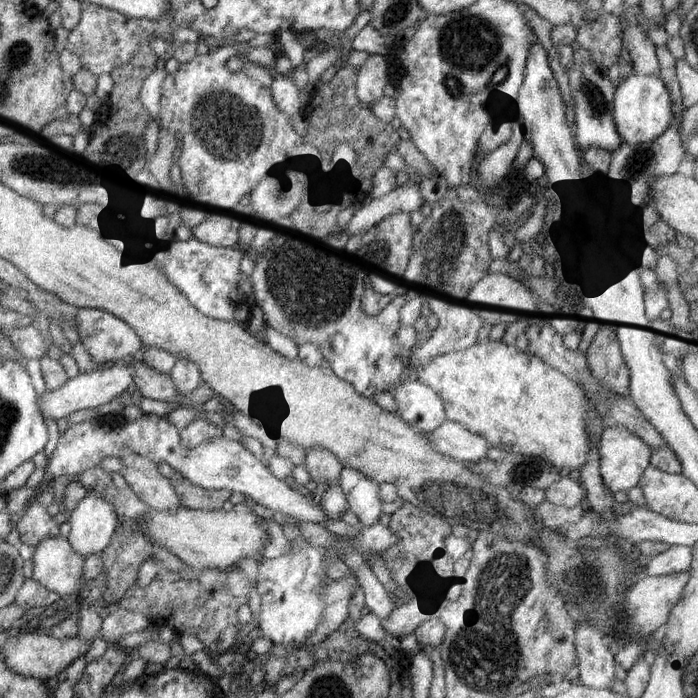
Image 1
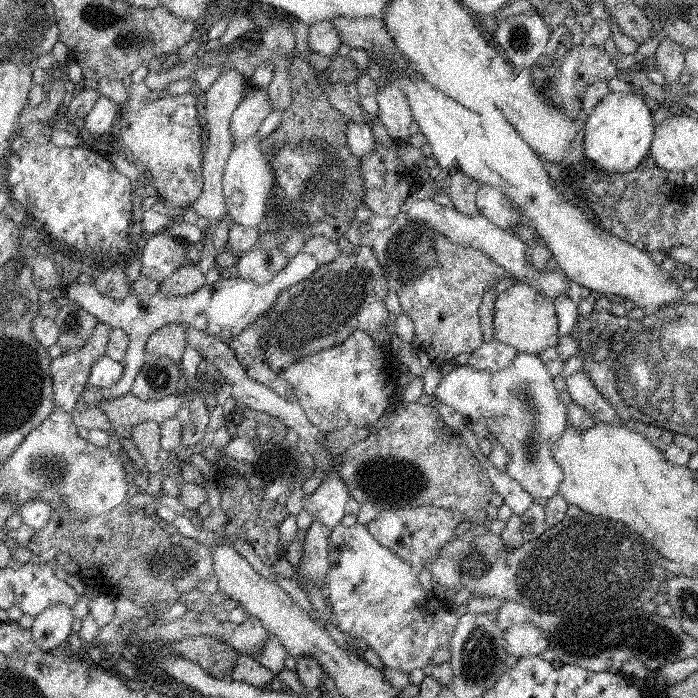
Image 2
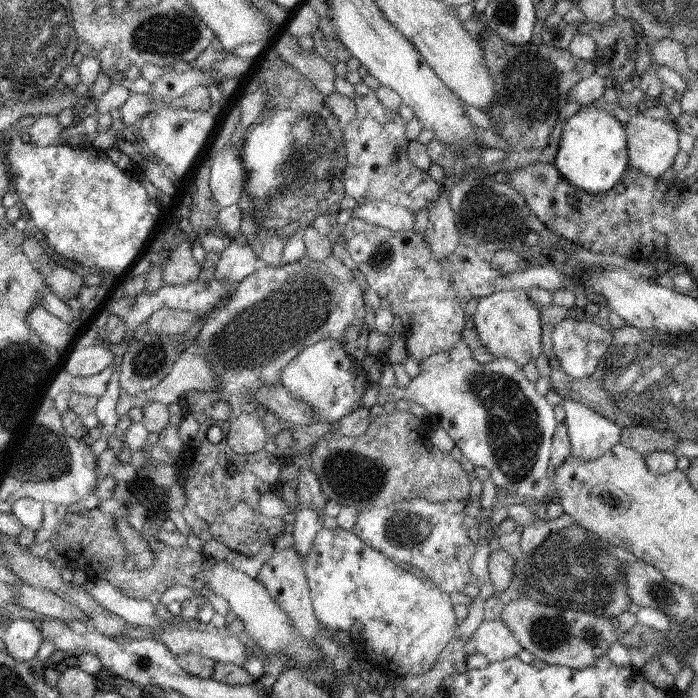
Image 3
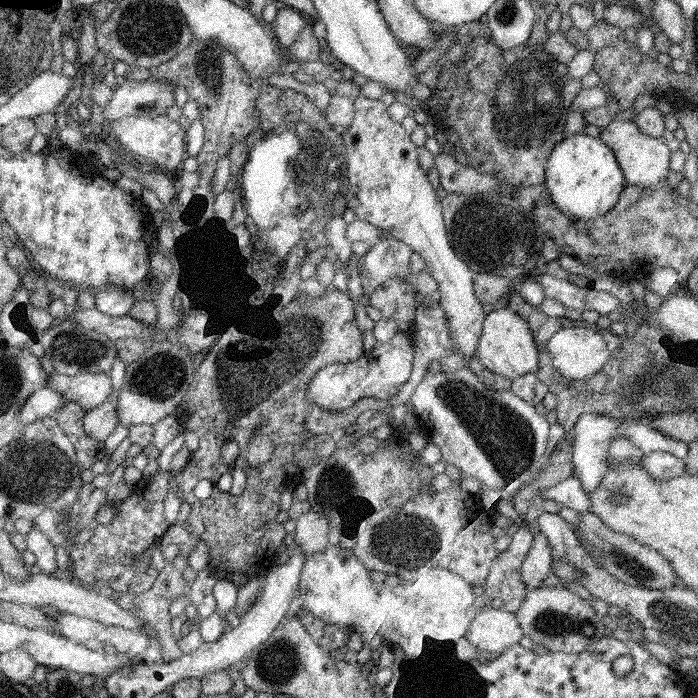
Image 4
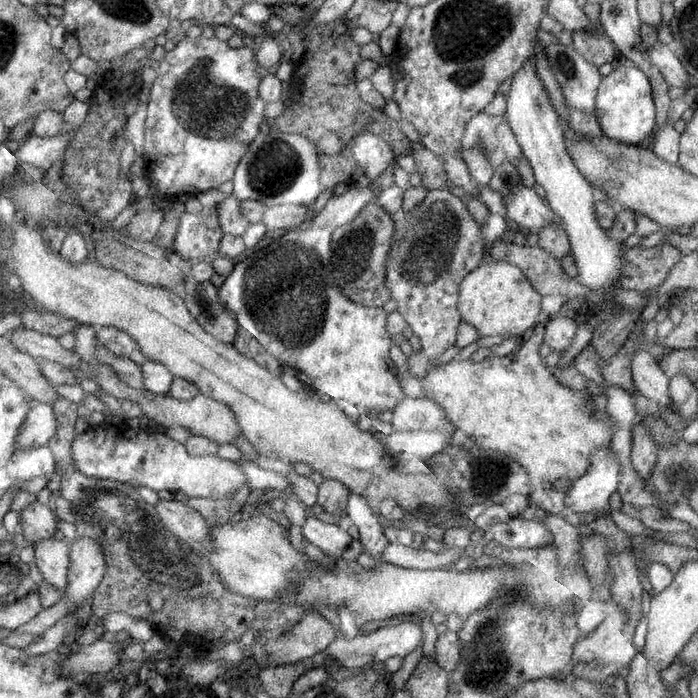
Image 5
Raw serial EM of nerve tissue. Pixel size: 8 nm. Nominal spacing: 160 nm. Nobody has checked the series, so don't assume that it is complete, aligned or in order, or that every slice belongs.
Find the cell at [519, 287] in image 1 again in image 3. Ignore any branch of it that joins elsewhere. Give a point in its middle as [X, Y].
[509, 324]

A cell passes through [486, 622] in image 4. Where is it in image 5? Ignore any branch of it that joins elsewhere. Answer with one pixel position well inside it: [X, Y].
[599, 655]

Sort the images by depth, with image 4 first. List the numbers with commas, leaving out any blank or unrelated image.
4, 3, 2, 5, 1

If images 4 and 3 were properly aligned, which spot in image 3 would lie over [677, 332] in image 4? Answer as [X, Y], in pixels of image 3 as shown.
[666, 338]

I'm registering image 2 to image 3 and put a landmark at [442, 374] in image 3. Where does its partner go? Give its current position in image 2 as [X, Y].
[456, 373]

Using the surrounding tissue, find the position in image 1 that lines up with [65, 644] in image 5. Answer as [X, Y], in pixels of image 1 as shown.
[58, 632]

